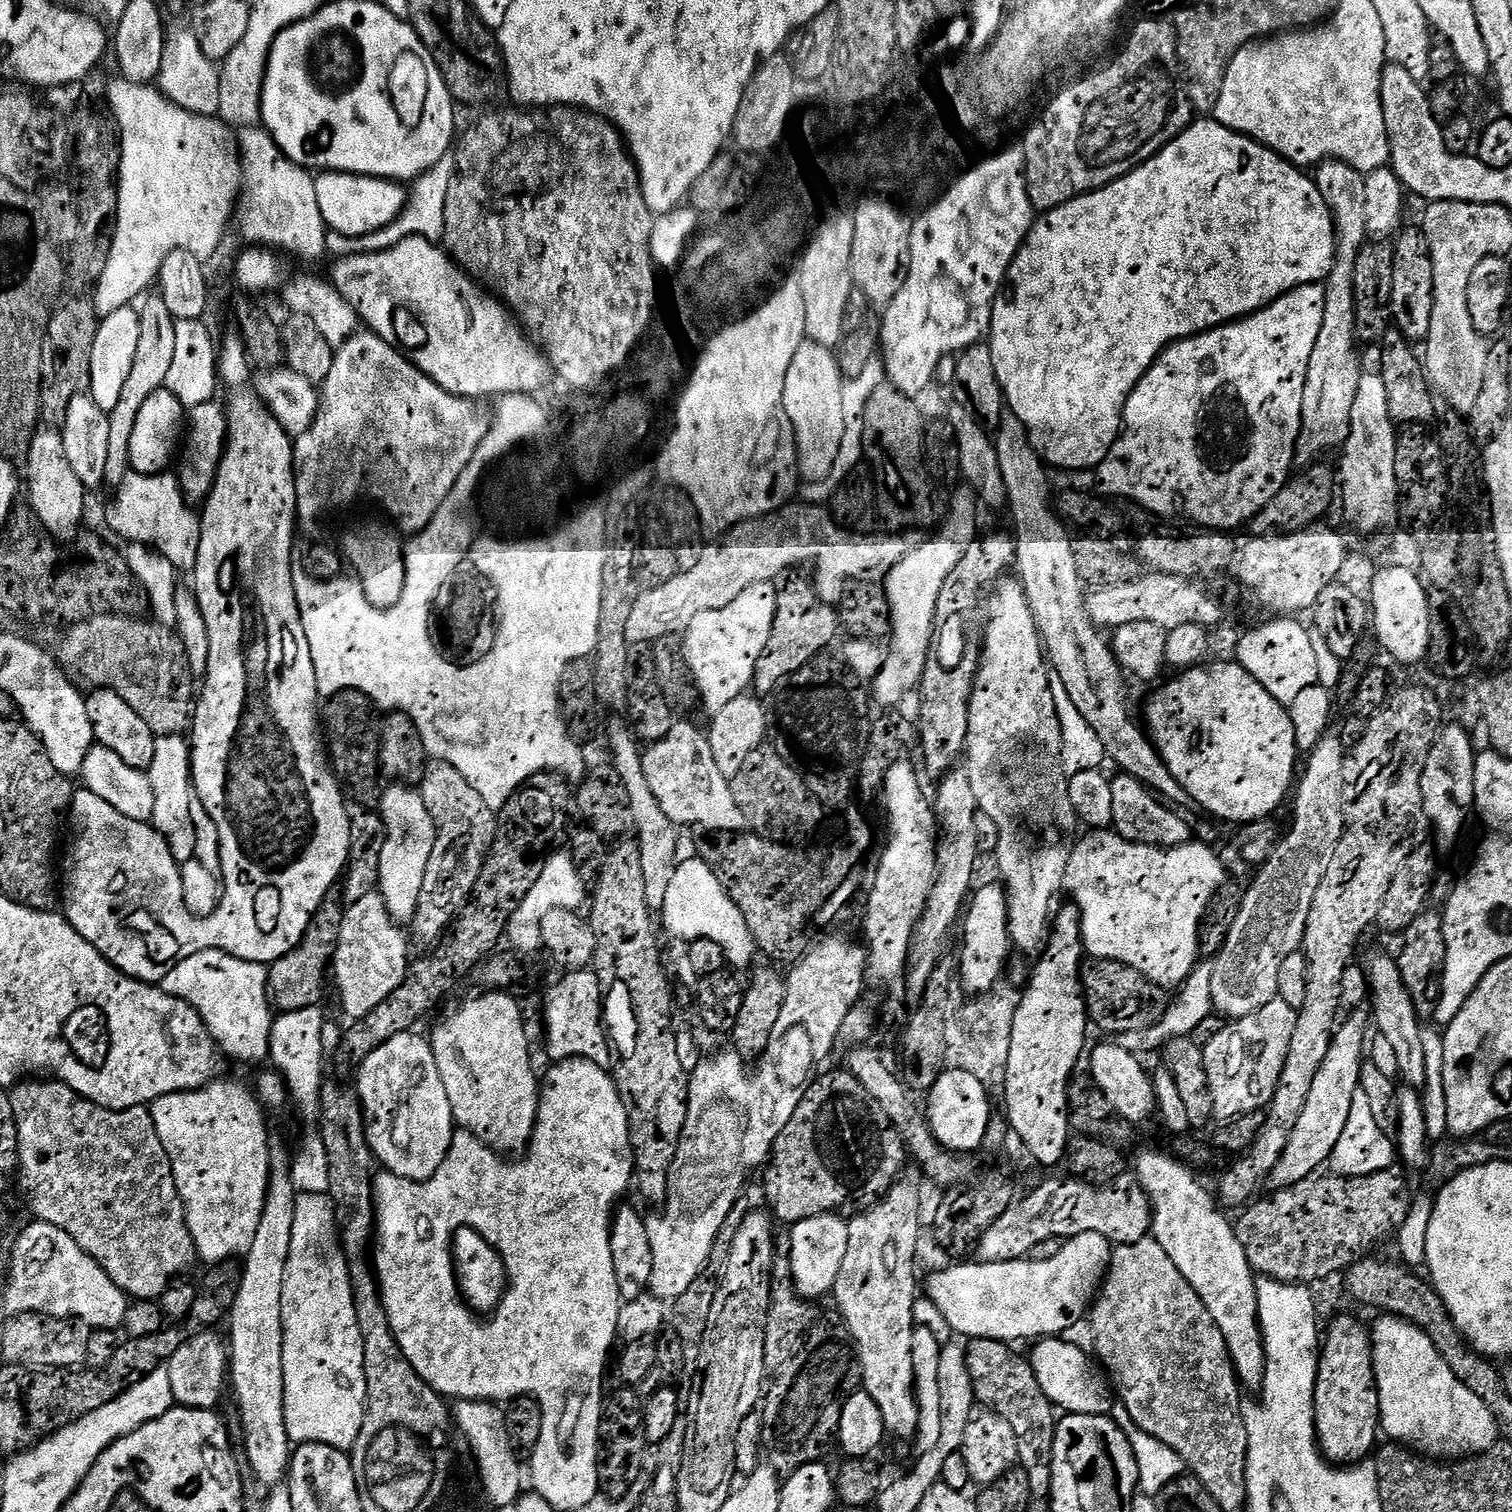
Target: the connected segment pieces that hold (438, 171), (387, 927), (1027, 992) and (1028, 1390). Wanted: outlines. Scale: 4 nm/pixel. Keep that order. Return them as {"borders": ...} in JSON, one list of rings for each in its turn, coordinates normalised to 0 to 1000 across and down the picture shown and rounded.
{"borders":[[[[297,102],[292,104],[284,114],[280,114],[272,122],[271,129],[269,130],[267,140],[261,147],[258,147],[254,151],[245,153],[241,156],[228,156],[226,153],[218,153],[216,157],[217,167],[221,168],[229,168],[233,169],[237,167],[252,167],[256,164],[260,164],[263,160],[266,160],[272,156],[280,156],[281,159],[286,160],[293,159],[294,142],[295,142],[295,126],[298,126],[298,118],[300,115],[301,103]]],[[[251,589],[242,591],[242,594],[237,594],[237,597],[228,600],[225,625],[222,626],[221,633],[221,653],[222,651],[225,664],[231,675],[242,673],[250,663],[255,663],[255,660],[258,660],[258,657],[261,657],[270,646],[271,622],[269,619],[267,622],[264,616],[267,616],[260,608]]],[[[706,597],[704,601],[698,604],[694,616],[690,625],[690,633],[685,638],[680,653],[677,654],[675,665],[671,671],[671,677],[668,684],[667,701],[663,707],[664,718],[663,737],[667,741],[669,751],[675,753],[675,757],[690,772],[696,772],[704,767],[709,743],[706,741],[706,716],[712,711],[712,703],[717,696],[717,690],[720,688],[721,673],[720,664],[717,662],[717,651],[714,648],[714,641],[718,634],[717,621],[716,620],[716,607],[711,597]]],[[[643,886],[640,889],[642,911],[644,914],[646,929],[654,934],[659,934],[672,946],[672,952],[675,953],[674,965],[680,966],[677,972],[681,978],[683,990],[686,993],[692,993],[696,989],[696,960],[700,934],[692,925],[689,917],[687,917],[687,911],[682,901],[678,897],[677,899],[669,892],[671,891],[663,886]]]]}

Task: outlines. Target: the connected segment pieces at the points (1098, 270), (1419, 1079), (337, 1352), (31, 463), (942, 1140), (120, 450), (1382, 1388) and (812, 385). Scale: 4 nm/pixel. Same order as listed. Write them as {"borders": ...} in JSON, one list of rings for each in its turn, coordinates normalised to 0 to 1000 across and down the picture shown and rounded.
{"borders":[[[[792,79],[786,82],[782,89],[776,91],[766,103],[761,103],[757,108],[753,108],[741,119],[732,122],[726,127],[719,127],[712,132],[700,135],[683,147],[680,157],[667,177],[665,190],[656,201],[656,216],[652,222],[666,272],[674,276],[683,295],[696,310],[727,310],[728,306],[731,304],[733,298],[737,295],[741,288],[743,269],[747,261],[773,228],[783,225],[785,222],[792,222],[793,220],[799,220],[808,214],[813,214],[816,212],[822,212],[823,209],[835,206],[837,202],[862,188],[878,186],[883,170],[882,147],[877,134],[874,134],[874,128],[872,128],[870,118],[858,109],[849,106],[841,98],[808,83],[804,79]]],[[[919,632],[910,632],[905,638],[903,638],[905,644],[905,653],[906,654],[906,663],[909,669],[909,677],[915,682],[921,696],[923,698],[923,704],[926,709],[929,712],[933,719],[939,721],[942,719],[943,712],[943,696],[940,690],[940,675],[937,670],[935,663],[927,649],[927,644],[925,642],[923,634]]],[[[198,790],[194,800],[194,813],[192,816],[192,829],[189,832],[189,845],[187,851],[187,906],[188,907],[188,940],[189,948],[194,956],[215,955],[226,959],[231,959],[239,946],[241,932],[243,927],[242,917],[242,906],[241,905],[241,894],[239,893],[239,882],[237,877],[237,869],[234,869],[234,858],[233,849],[230,847],[230,833],[228,831],[228,826],[224,817],[221,795],[217,790]]],[[[24,282],[17,302],[19,328],[21,330],[20,336],[24,345],[35,355],[40,356],[40,354],[45,354],[47,355],[51,351],[50,349],[52,348],[53,343],[56,341],[57,324],[54,321],[54,319],[52,319],[52,313],[49,313],[46,306],[44,306],[44,295],[42,288],[38,284],[36,286],[34,283],[29,282]]],[[[627,706],[618,716],[618,718],[614,720],[612,727],[614,727],[614,733],[612,730],[612,737],[614,744],[616,745],[616,749],[620,756],[627,761],[633,763],[640,763],[638,762],[643,762],[649,759],[651,752],[652,751],[653,743],[657,737],[656,730],[653,728],[654,720],[645,712],[644,710],[638,709],[638,708]]],[[[105,194],[96,195],[91,206],[93,207],[93,212],[91,213],[91,229],[89,233],[89,242],[86,242],[86,248],[83,249],[83,253],[81,255],[81,261],[78,263],[75,271],[71,273],[73,296],[70,300],[70,313],[69,314],[69,320],[71,321],[73,320],[74,320],[73,321],[79,321],[83,315],[85,314],[86,312],[86,287],[89,286],[89,279],[91,279],[91,271],[94,271],[94,269],[97,267],[97,263],[99,263],[99,261],[102,261],[105,257],[108,256],[110,247],[112,247],[112,242],[115,239],[116,212],[112,208],[108,196]]],[[[917,869],[912,872],[906,880],[915,949],[944,964],[973,964],[985,960],[991,953],[991,945],[983,927],[964,914],[948,888],[937,876]]],[[[535,224],[528,229],[528,234],[525,234],[522,245],[520,245],[519,271],[526,288],[528,312],[532,318],[544,317],[554,303],[554,295],[557,295],[557,287],[560,284],[560,279],[557,276],[558,252],[555,237],[551,231]]]]}

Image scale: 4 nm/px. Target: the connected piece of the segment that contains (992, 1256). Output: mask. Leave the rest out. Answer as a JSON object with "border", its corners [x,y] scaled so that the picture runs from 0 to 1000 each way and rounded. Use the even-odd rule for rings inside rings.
{"border":[[[744,776],[736,780],[735,783],[727,784],[721,783],[714,779],[706,780],[693,780],[688,783],[681,791],[675,790],[665,800],[665,803],[661,805],[656,811],[647,817],[645,823],[645,833],[649,836],[657,835],[668,835],[669,833],[678,833],[687,824],[687,821],[692,821],[692,819],[708,819],[713,816],[729,816],[729,819],[733,820],[736,824],[749,823],[753,820],[760,819],[762,814],[762,796],[754,784],[754,780],[751,776]]]}

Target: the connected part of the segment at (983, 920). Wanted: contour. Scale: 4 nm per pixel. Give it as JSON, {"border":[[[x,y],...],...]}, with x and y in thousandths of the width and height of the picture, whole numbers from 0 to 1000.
{"border":[[[651,585],[642,591],[636,606],[638,620],[635,622],[635,635],[634,634],[634,648],[638,657],[644,659],[650,659],[655,655],[665,645],[664,640],[667,638],[667,629],[671,625],[667,618],[667,591],[665,585]]]}

